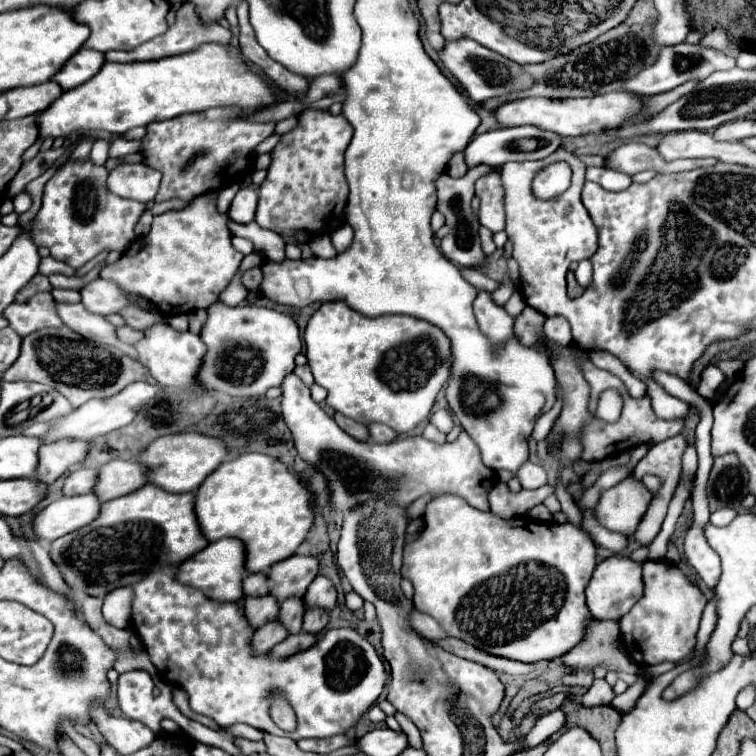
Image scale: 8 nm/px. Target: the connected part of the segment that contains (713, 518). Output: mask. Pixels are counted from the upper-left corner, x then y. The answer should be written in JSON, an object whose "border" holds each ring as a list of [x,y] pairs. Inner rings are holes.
{"border":[[[724,508],[724,510],[716,510],[710,514],[710,522],[714,526],[728,526],[734,518],[736,518],[736,510],[734,508]]]}

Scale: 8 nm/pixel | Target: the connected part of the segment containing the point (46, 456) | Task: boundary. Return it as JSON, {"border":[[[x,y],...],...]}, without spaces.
{"border":[[[60,440],[42,446],[36,478],[46,484],[56,482],[70,466],[82,462],[88,456],[88,450],[90,442],[76,442],[76,440]]]}

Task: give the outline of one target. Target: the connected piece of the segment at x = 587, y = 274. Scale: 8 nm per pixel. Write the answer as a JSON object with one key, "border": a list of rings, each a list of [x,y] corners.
{"border":[[[589,259],[582,260],[578,263],[578,267],[576,269],[575,277],[577,279],[577,282],[582,286],[583,288],[586,288],[589,286],[590,282],[592,280],[592,265]]]}

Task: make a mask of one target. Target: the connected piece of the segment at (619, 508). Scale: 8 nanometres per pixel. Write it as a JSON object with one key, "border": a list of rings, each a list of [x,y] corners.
{"border":[[[630,476],[614,488],[606,490],[594,510],[606,528],[630,536],[636,532],[640,520],[644,518],[650,500],[652,494],[648,488]]]}

